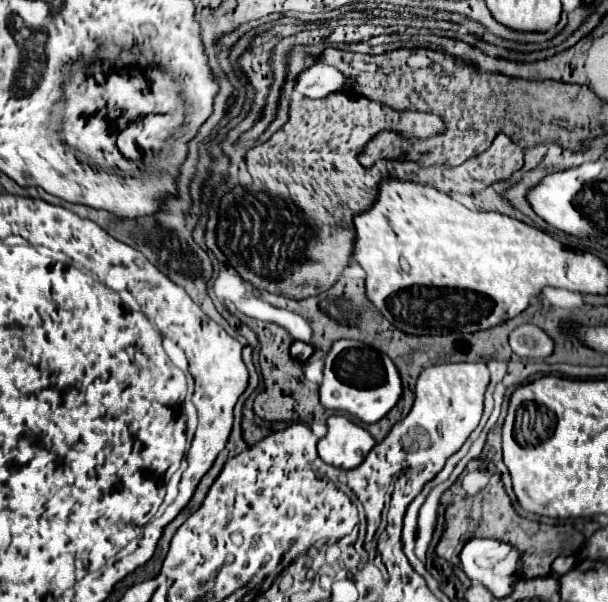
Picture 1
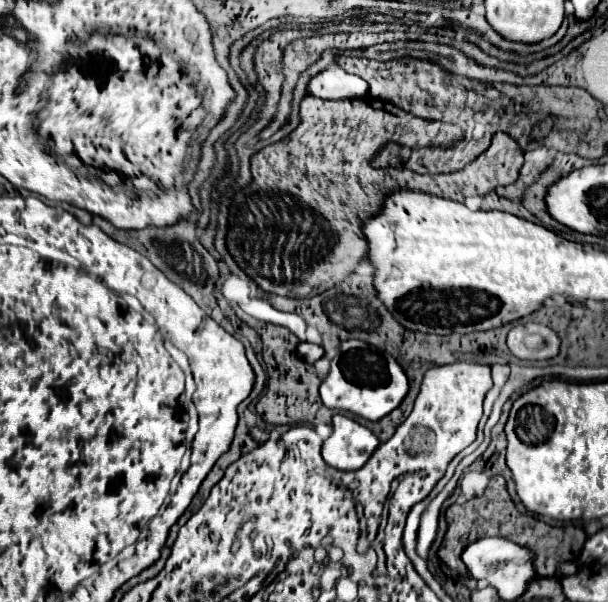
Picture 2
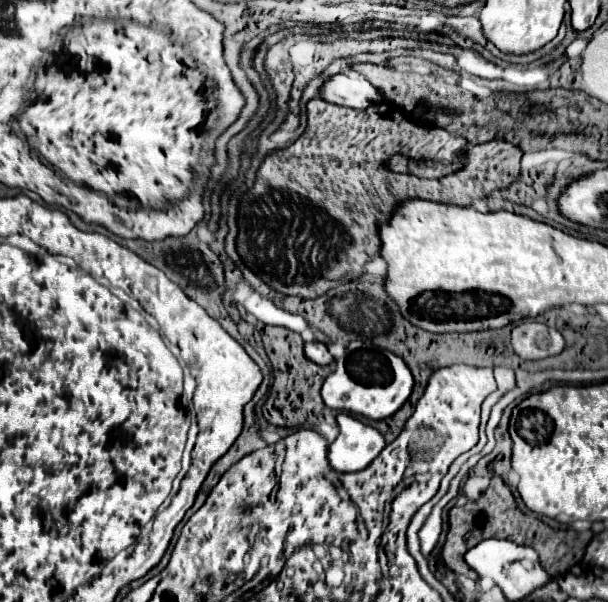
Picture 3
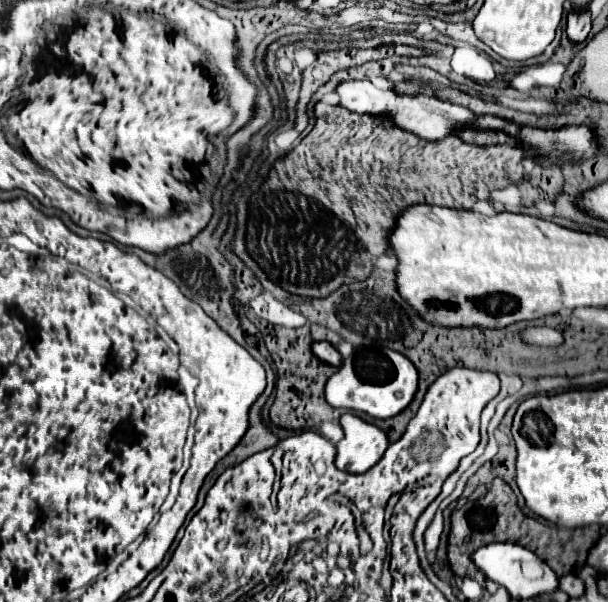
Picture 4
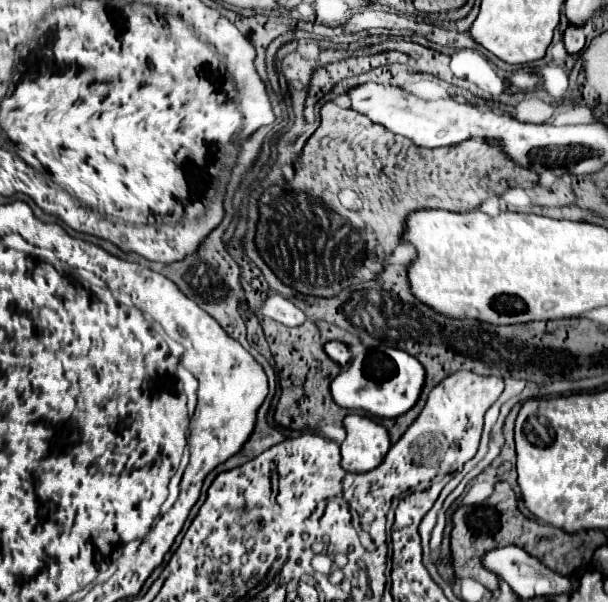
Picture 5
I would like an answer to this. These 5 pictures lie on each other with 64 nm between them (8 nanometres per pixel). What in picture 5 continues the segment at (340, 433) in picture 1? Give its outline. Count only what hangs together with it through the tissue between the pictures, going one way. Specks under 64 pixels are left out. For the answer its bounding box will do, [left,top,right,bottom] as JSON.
[340,414,390,472]

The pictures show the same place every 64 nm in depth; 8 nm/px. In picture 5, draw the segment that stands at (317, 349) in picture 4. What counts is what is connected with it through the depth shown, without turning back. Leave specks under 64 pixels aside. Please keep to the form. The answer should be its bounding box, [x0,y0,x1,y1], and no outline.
[326,342,350,366]

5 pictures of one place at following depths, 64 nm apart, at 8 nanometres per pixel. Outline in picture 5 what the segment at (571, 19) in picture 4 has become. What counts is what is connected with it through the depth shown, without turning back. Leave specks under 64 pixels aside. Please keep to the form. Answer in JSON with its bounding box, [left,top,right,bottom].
[562,26,584,56]

